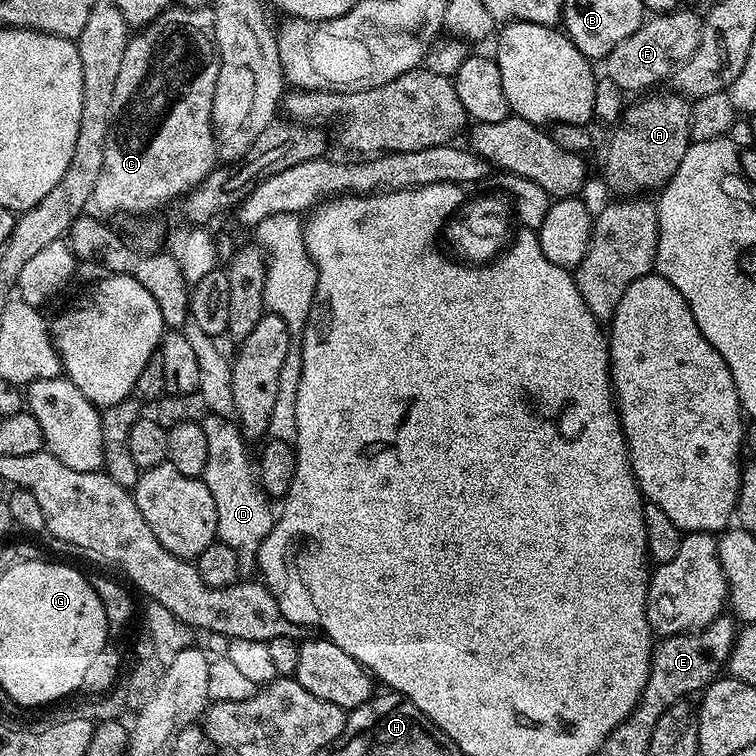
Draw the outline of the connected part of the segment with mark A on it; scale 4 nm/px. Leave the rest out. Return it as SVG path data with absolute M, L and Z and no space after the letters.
M656 94L645 95L643 98L637 99L640 100L637 104L629 103L627 107L623 109L623 113L614 128L616 129L616 133L613 134L612 141L608 144L608 153L604 156L604 180L608 183L609 190L616 192L612 194L615 194L620 198L640 198L645 194L652 194L648 192L653 192L653 194L659 193L670 182L670 178L674 178L674 170L678 170L678 166L682 166L682 158L686 158L688 145L693 143L693 138L690 134L690 114L692 113L691 103L679 94L667 94L668 96L652 95Z

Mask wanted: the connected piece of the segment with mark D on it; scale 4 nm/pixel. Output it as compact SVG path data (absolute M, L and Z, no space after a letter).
M209 413L201 422L209 443L209 457L203 482L214 498L218 515L216 535L219 543L230 547L238 557L241 577L251 577L257 569L257 555L262 542L272 532L274 512L268 508L269 499L261 490L253 465L248 458L247 441L240 432L239 425L231 418Z

